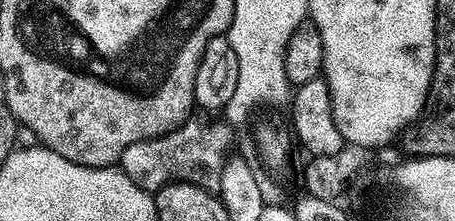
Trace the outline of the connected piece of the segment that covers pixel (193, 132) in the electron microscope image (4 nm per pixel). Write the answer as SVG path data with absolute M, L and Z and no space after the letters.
M187 121L167 135L128 145L120 160L120 170L136 181L140 189L151 193L169 183L191 183L205 191L217 193L220 189L220 173L228 158L226 150L230 147L231 128L222 121L206 123L203 127L194 122Z

